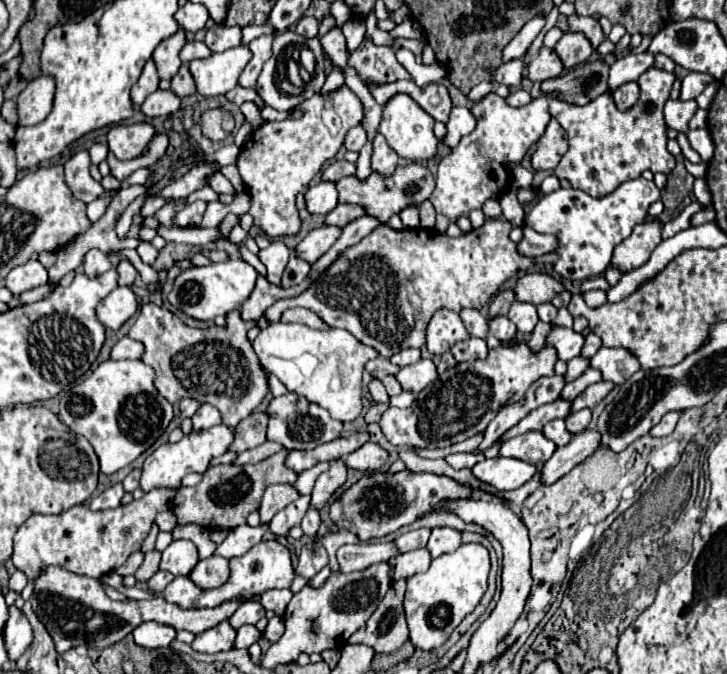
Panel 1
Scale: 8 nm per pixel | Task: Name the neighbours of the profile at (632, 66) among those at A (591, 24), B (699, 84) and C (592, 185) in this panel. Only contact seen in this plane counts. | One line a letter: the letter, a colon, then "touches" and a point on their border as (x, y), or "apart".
A: apart
B: apart
C: touches (644, 71)

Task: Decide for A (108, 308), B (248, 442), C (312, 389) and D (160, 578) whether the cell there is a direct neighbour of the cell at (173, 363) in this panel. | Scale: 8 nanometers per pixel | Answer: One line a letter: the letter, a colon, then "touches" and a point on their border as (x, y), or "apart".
A: touches (137, 310)
B: touches (244, 418)
C: touches (258, 358)
D: apart

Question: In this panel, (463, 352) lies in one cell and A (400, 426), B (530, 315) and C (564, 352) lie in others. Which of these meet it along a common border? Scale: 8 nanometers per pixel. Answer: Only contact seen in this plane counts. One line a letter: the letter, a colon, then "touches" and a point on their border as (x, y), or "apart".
A: touches (476, 359)
B: apart
C: apart

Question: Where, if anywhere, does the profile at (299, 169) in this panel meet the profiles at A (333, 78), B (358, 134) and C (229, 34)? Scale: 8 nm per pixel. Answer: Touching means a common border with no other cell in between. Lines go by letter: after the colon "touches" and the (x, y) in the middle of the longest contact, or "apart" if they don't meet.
A: touches (332, 91)
B: touches (348, 131)
C: apart

